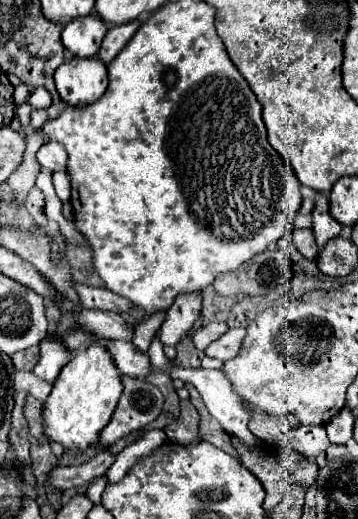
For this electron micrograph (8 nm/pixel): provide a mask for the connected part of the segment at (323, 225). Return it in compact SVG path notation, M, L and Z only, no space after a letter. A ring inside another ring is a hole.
M316 194L316 206L312 210L312 232L316 236L318 250L322 250L328 240L338 238L342 232L342 226L330 216L330 204L324 194Z

